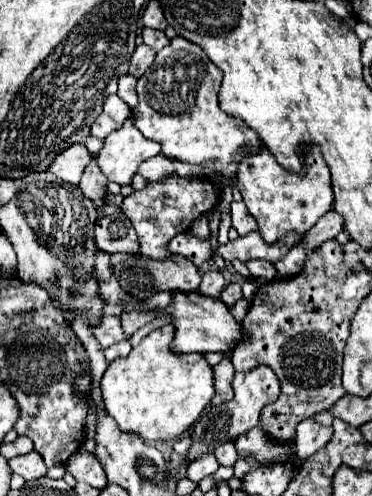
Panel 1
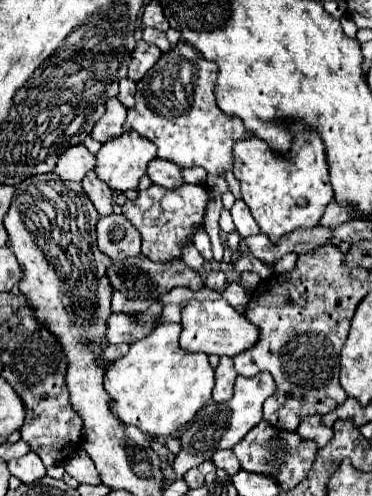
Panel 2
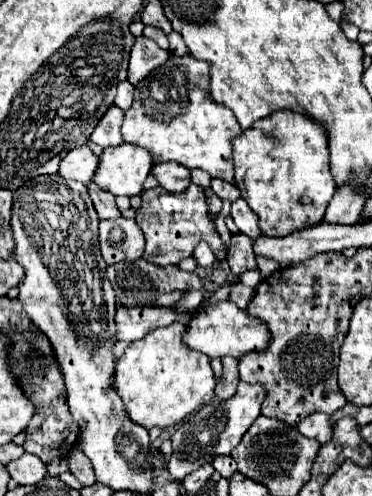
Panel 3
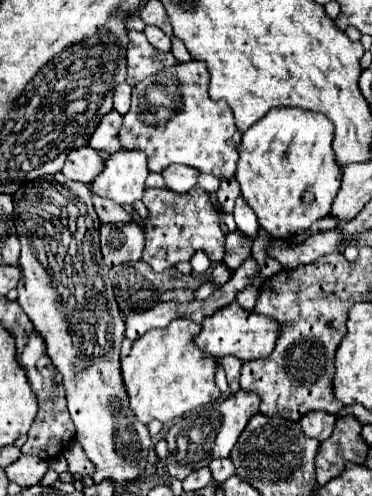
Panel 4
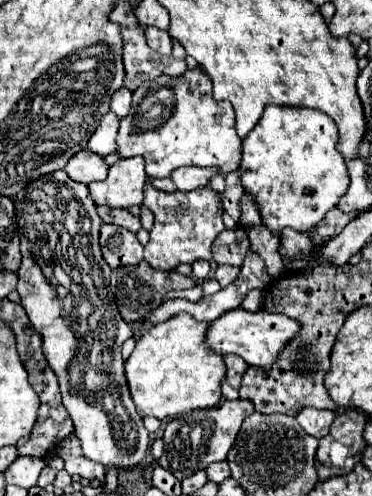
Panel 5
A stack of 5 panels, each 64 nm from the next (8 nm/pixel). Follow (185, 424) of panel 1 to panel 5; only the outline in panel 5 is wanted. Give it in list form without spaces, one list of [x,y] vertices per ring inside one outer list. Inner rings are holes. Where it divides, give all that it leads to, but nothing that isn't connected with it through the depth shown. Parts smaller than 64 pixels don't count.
[[[180,312],[138,338],[126,362],[126,378],[132,400],[142,416],[148,414],[158,420],[168,420],[184,412],[214,408],[220,402],[226,364],[220,354],[206,346],[206,328],[206,322],[194,320],[188,312]]]

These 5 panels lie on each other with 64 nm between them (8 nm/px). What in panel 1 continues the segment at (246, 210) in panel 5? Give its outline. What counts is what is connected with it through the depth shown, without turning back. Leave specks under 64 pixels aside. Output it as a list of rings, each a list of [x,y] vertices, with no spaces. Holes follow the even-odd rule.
[[[232,202],[232,224],[240,236],[246,236],[248,232],[256,230],[256,220],[252,218],[244,202]]]

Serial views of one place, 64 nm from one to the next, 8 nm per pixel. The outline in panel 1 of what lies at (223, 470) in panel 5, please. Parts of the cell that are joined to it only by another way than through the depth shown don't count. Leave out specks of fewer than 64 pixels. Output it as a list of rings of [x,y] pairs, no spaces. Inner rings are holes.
[[[234,442],[216,448],[214,456],[216,456],[216,460],[218,460],[220,466],[232,466],[232,468],[234,468],[234,464],[236,464],[236,460],[238,460],[238,456],[236,456],[236,448],[234,448]]]

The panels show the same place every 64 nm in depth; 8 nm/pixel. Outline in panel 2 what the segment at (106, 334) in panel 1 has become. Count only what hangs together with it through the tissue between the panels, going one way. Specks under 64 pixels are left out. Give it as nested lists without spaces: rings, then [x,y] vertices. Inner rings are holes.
[[[114,312],[110,316],[108,324],[108,342],[110,344],[132,344],[136,340],[142,340],[148,336],[156,326],[160,324],[160,316],[156,316],[152,322],[140,322],[138,312]]]

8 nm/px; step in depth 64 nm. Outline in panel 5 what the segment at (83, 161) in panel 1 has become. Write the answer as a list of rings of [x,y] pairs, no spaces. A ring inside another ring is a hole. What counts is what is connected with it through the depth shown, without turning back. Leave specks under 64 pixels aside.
[[[88,148],[80,150],[76,156],[72,156],[66,164],[66,172],[74,182],[90,184],[96,180],[104,180],[108,176],[108,164],[104,162],[102,156],[90,152]]]

